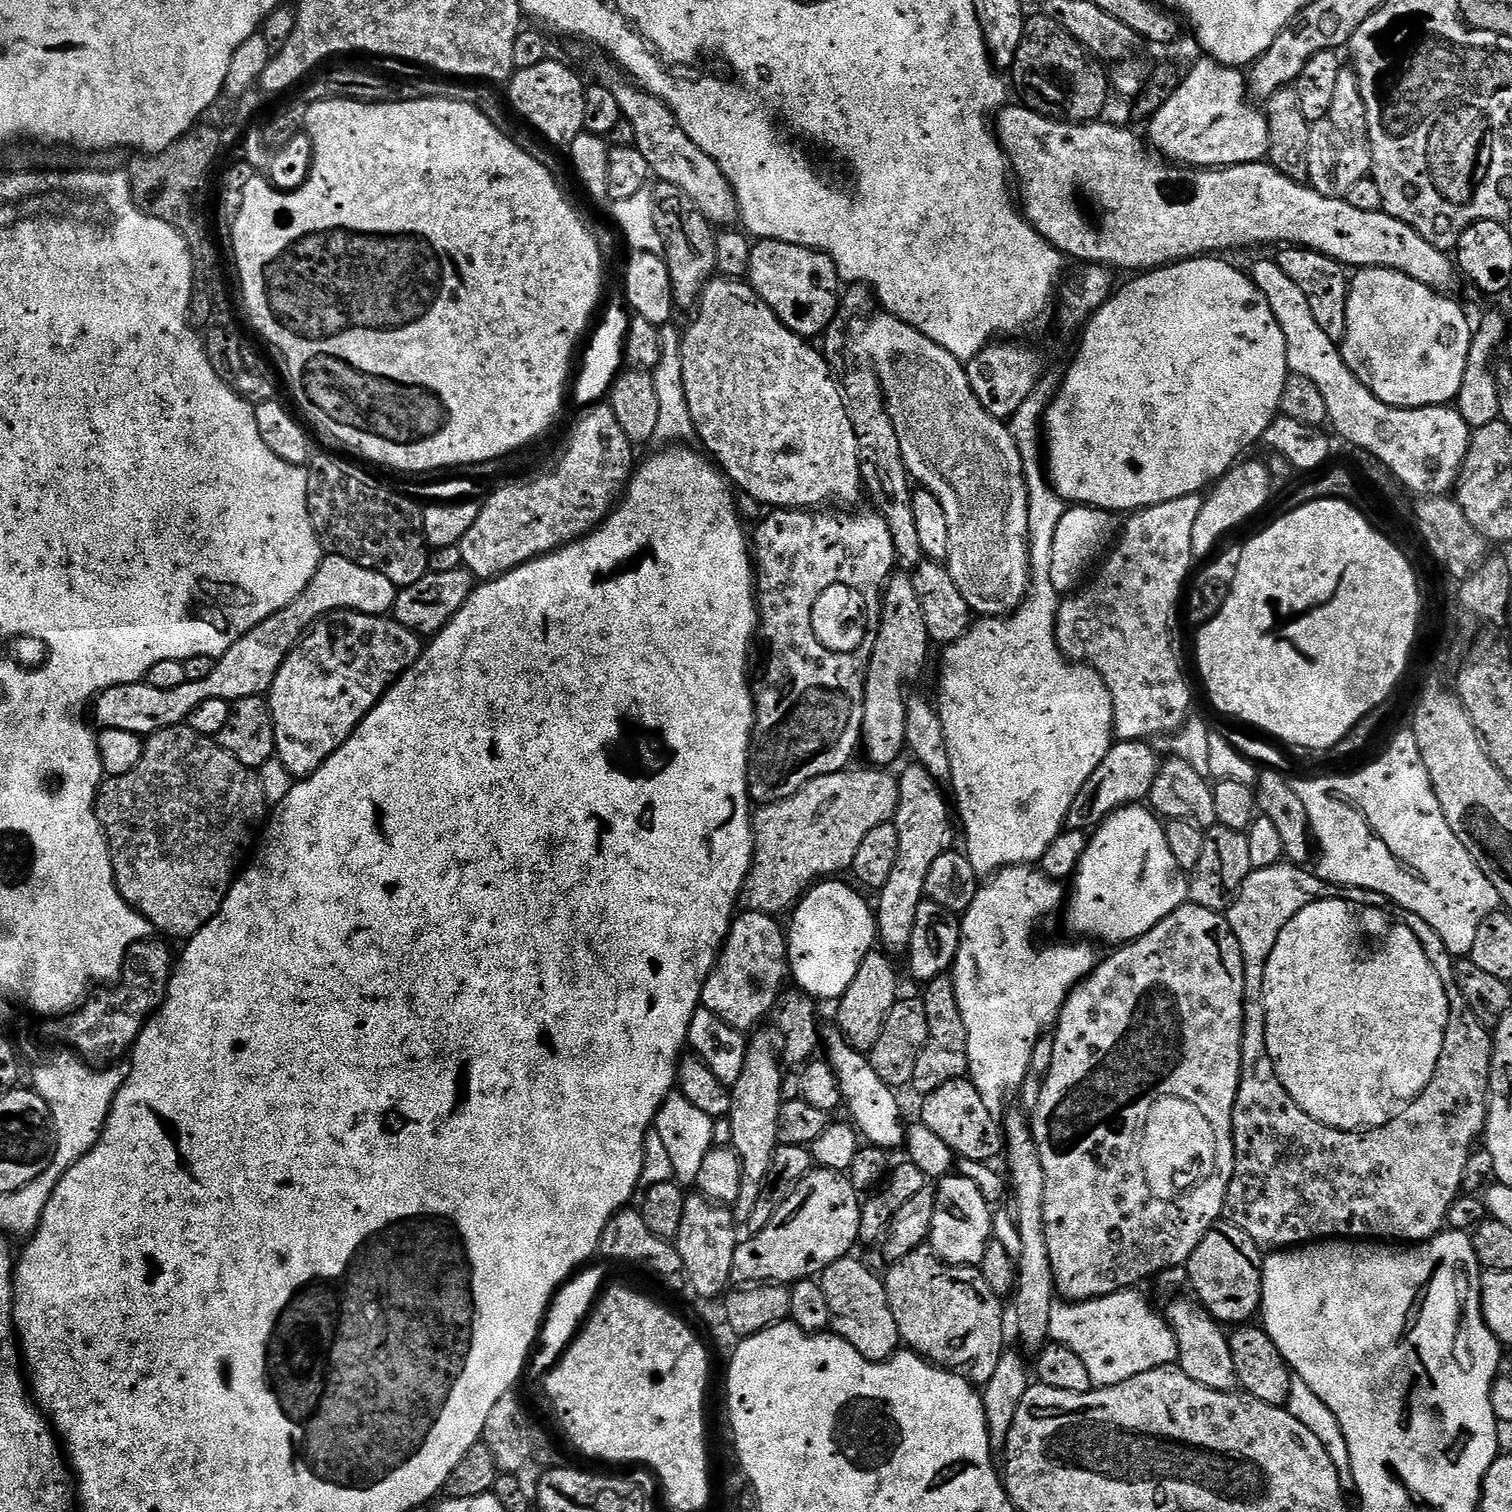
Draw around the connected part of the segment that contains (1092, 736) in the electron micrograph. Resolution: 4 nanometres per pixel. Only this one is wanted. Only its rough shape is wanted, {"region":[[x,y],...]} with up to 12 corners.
{"region":[[1055,599],[943,649],[977,877],[1039,862],[1114,743]]}

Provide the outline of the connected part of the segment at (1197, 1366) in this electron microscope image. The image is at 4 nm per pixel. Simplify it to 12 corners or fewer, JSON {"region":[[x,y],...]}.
{"region":[[1192,1298],[1166,1319],[1186,1378],[1214,1390],[1238,1384],[1229,1333]]}

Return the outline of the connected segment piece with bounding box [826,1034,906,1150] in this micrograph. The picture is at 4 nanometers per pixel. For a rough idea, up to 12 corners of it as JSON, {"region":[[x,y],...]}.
{"region":[[836,1034],[829,1064],[841,1099],[869,1144],[900,1147],[897,1093],[871,1059]]}

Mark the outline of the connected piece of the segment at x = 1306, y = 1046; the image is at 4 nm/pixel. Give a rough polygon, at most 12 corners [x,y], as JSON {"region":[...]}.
{"region":[[1307,904],[1266,962],[1266,1050],[1318,1122],[1381,1128],[1450,1006],[1409,925]]}

